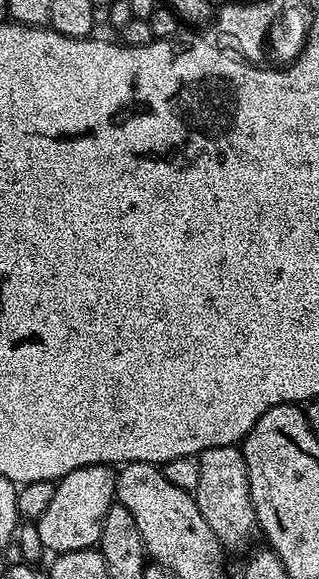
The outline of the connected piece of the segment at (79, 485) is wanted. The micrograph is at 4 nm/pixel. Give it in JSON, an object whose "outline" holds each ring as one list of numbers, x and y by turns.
{"outline":[[111,466,83,467,65,475,56,483,54,498,35,520,42,545,49,552,87,551,100,541,106,513,112,508,116,497,116,471]]}

